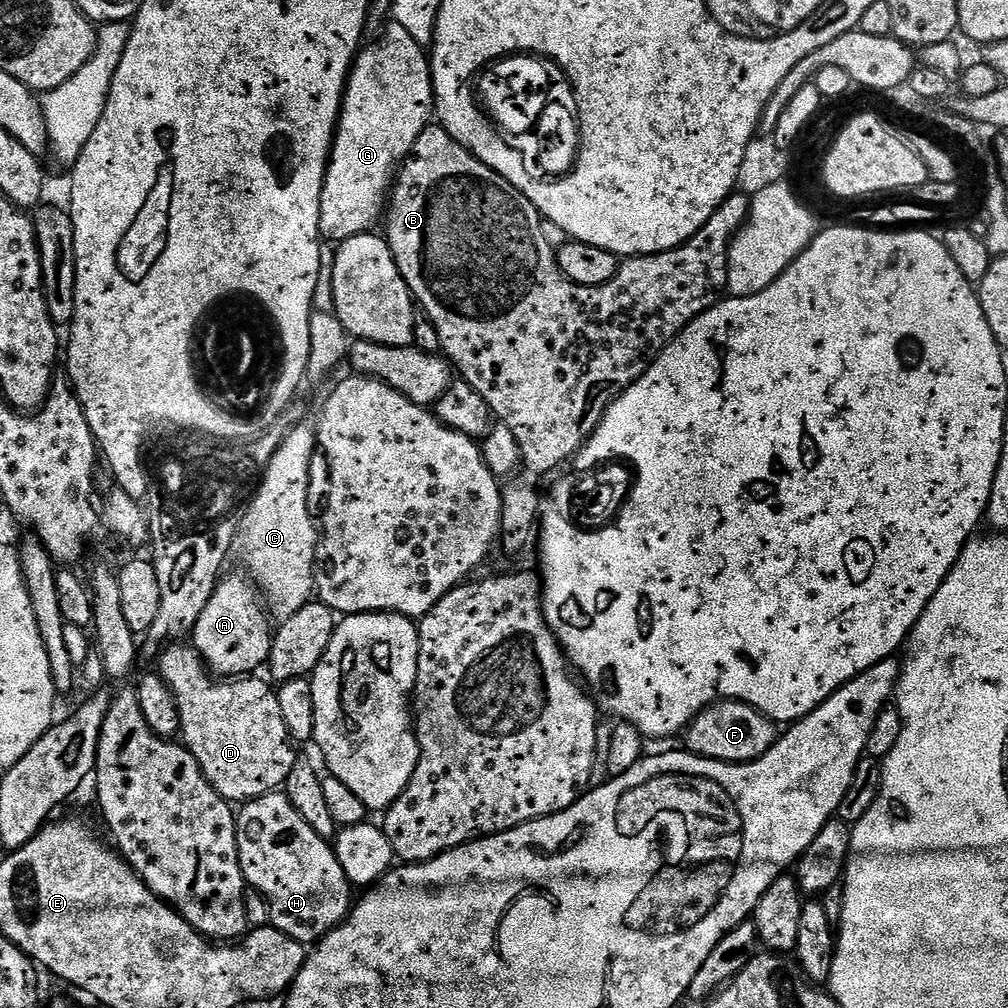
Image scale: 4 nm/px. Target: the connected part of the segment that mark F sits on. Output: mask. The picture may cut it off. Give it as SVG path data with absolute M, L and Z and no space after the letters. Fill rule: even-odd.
M717 700L704 708L683 733L687 751L693 756L705 756L708 760L721 760L727 764L748 764L762 758L775 746L778 739L777 725L763 716L754 706L741 700Z

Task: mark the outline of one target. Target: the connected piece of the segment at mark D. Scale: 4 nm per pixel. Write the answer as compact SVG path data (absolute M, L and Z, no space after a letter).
M177 642L164 649L158 661L158 674L170 686L180 715L179 735L188 753L198 762L202 774L214 786L220 797L229 802L257 800L268 792L283 789L290 778L290 770L298 762L294 741L286 730L282 706L278 706L277 689L267 679L232 678L221 682L208 671L204 659L191 643Z

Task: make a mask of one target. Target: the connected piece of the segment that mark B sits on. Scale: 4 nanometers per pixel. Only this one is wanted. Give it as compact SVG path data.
M429 126L422 130L422 134L418 134L418 142L414 142L410 154L402 162L390 192L390 199L386 204L386 224L388 220L386 239L394 262L406 286L412 292L413 301L419 305L422 312L424 307L423 315L438 330L440 352L450 361L459 379L474 390L478 390L478 394L482 394L482 398L492 409L495 419L509 427L518 440L523 456L522 475L524 474L526 479L536 480L539 476L562 467L567 460L569 463L587 440L595 434L609 406L631 384L636 384L638 378L646 374L646 370L650 370L650 366L658 358L658 354L662 354L664 347L678 336L684 327L694 322L694 318L698 318L703 312L720 303L728 287L728 251L732 245L732 238L740 231L752 209L751 199L747 195L744 197L742 192L737 190L728 196L726 202L718 206L710 222L706 222L706 226L702 226L702 230L698 230L698 234L694 234L694 238L690 238L686 243L653 256L633 256L625 259L614 274L614 278L610 278L610 282L597 288L587 288L565 278L560 263L556 261L557 249L554 244L552 248L547 234L544 233L545 225L542 223L540 212L529 202L525 193L519 192L510 181L499 176L494 170L490 170L490 166L483 164L473 152L467 152L445 128Z

